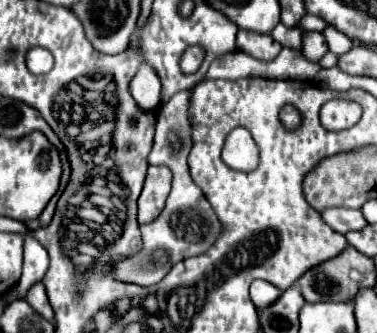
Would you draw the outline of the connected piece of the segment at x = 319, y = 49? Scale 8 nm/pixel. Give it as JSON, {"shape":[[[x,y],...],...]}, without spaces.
{"shape":[[[304,32],[304,36],[302,36],[302,52],[304,52],[304,56],[308,56],[308,60],[318,62],[328,52],[324,36],[320,32]]]}

